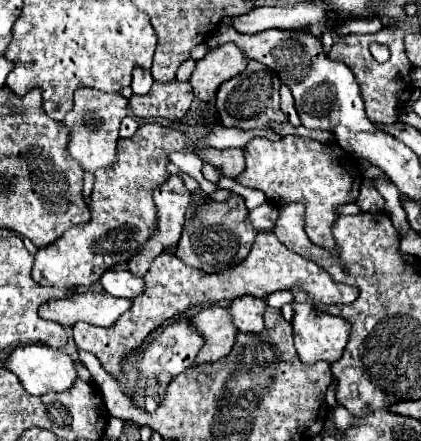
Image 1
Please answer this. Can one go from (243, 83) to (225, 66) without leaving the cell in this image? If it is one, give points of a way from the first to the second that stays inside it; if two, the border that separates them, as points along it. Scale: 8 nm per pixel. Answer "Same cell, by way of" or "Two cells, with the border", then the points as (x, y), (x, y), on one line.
Two cells, with the border (213, 104), (220, 86), (226, 83), (226, 80), (241, 74), (246, 69), (249, 59)

